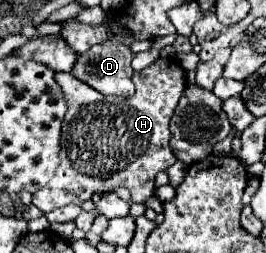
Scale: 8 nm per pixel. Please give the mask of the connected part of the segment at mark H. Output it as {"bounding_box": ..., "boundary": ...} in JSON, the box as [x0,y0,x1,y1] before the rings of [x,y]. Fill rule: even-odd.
{"bounding_box":[32,58,186,212],"boundary":[[[158,58],[148,68],[134,72],[132,82],[136,86],[136,92],[132,98],[108,98],[104,94],[98,94],[84,82],[76,80],[72,74],[56,72],[56,82],[64,90],[64,100],[68,106],[68,112],[64,114],[64,122],[62,122],[62,132],[60,132],[60,148],[62,148],[60,164],[56,168],[54,178],[48,182],[48,186],[34,194],[32,204],[44,212],[50,212],[70,202],[82,204],[84,200],[92,198],[94,192],[110,192],[120,186],[132,192],[132,202],[148,200],[154,194],[154,176],[176,162],[168,146],[170,142],[168,124],[186,86],[184,68],[178,64],[180,62],[176,58]]]}

